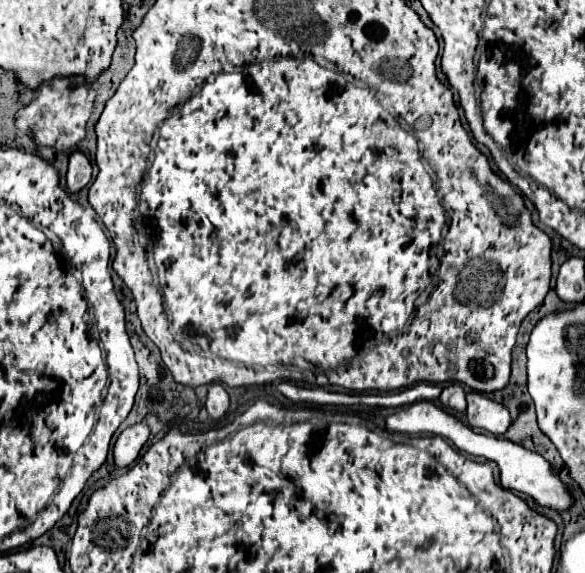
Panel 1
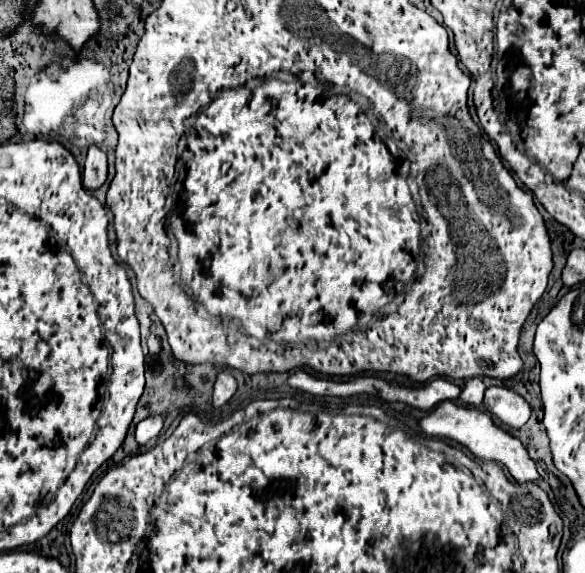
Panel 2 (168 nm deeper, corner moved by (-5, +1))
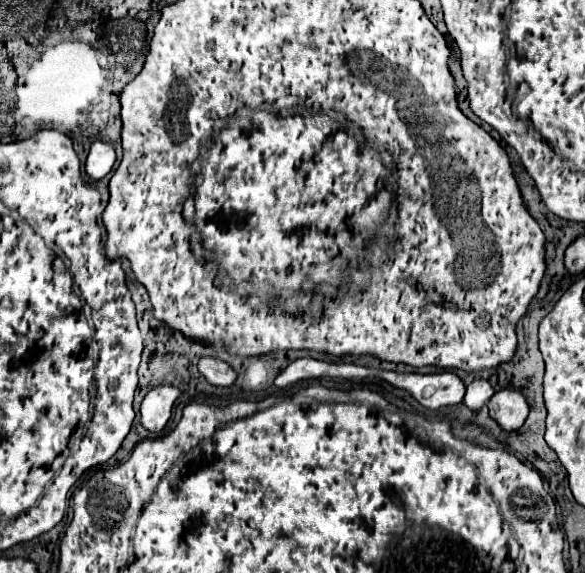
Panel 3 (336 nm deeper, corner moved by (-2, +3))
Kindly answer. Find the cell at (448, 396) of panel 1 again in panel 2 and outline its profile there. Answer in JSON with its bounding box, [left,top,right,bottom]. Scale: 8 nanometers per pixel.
[460,379,486,407]

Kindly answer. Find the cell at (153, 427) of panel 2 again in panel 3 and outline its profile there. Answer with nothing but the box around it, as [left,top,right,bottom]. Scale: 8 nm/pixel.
[141,385,181,433]

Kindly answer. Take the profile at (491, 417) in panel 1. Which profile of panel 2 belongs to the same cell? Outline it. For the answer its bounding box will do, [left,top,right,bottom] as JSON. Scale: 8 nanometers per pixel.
[484,387,530,429]

